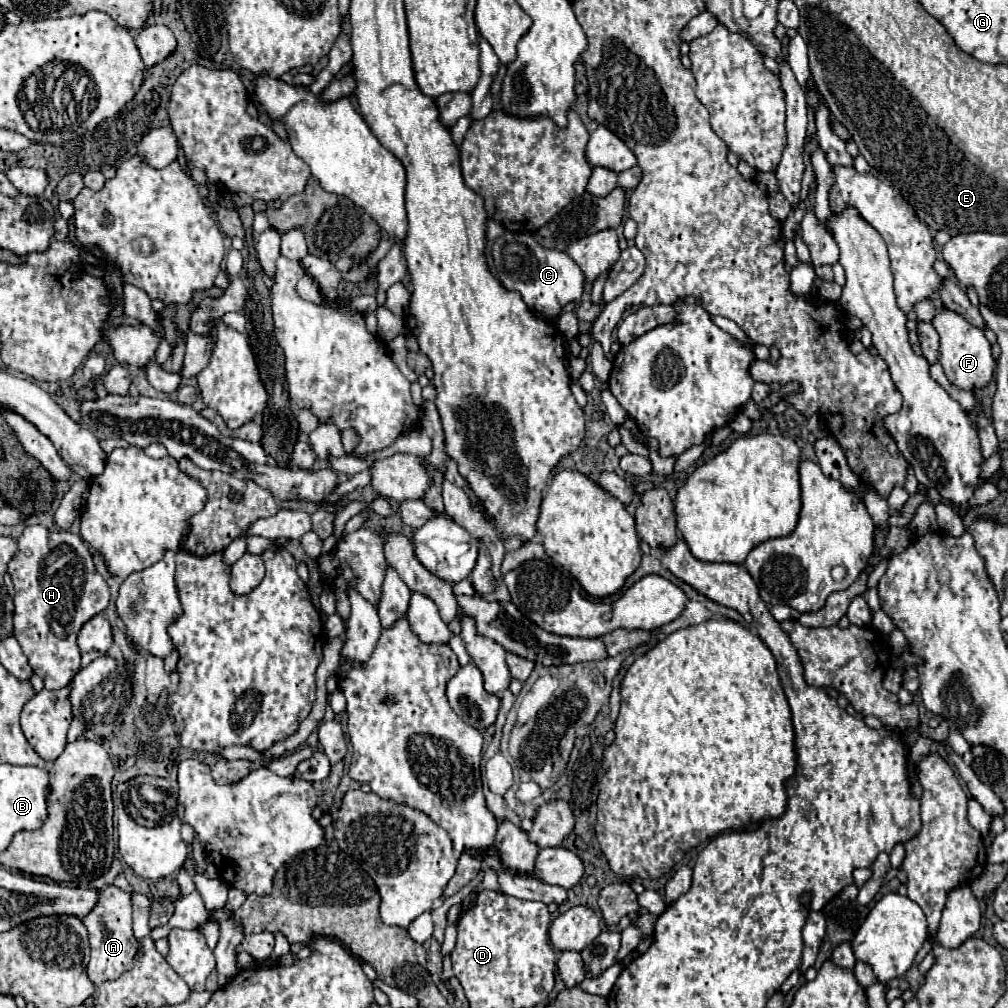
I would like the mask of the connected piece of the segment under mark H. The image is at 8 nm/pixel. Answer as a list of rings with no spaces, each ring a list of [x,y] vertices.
[[[26,526],[18,538],[18,552],[8,564],[14,580],[14,636],[22,646],[34,674],[44,680],[46,690],[68,686],[80,670],[76,636],[84,622],[100,614],[110,600],[106,580],[96,572],[88,546],[78,534]]]

